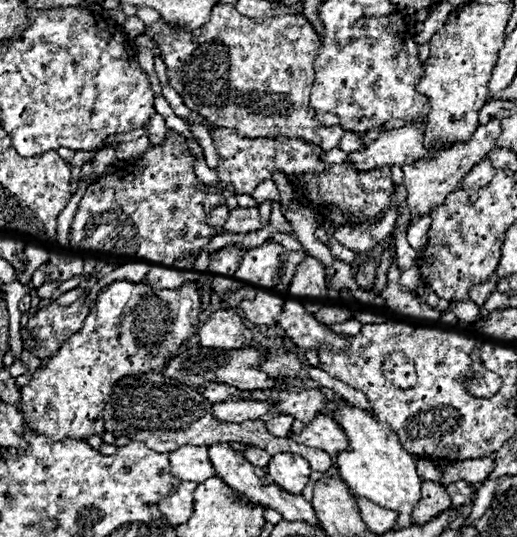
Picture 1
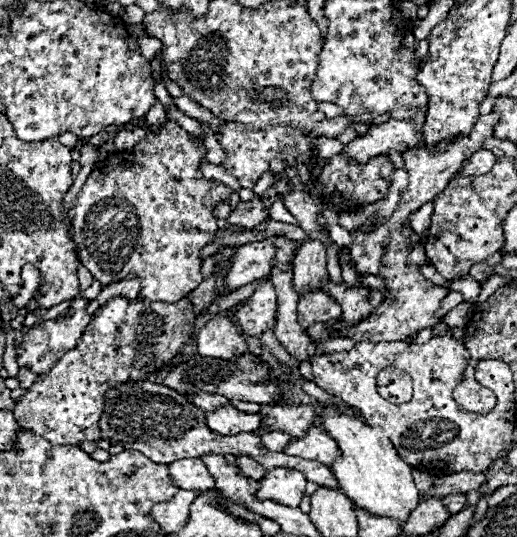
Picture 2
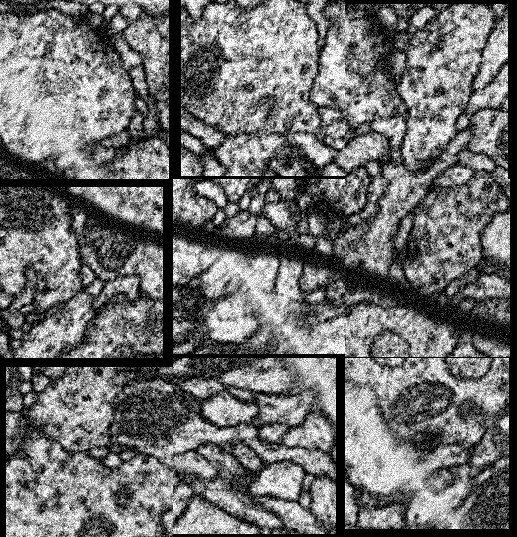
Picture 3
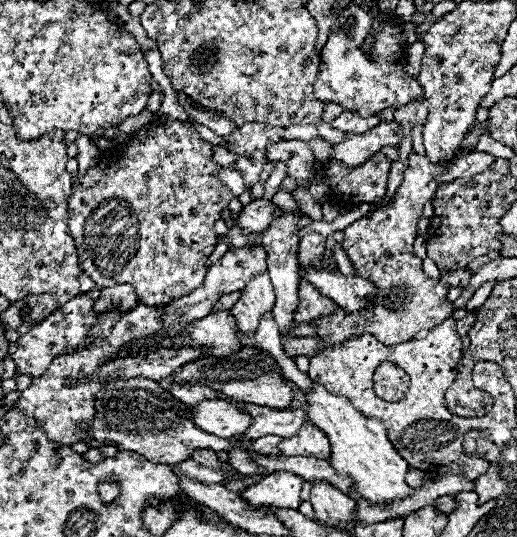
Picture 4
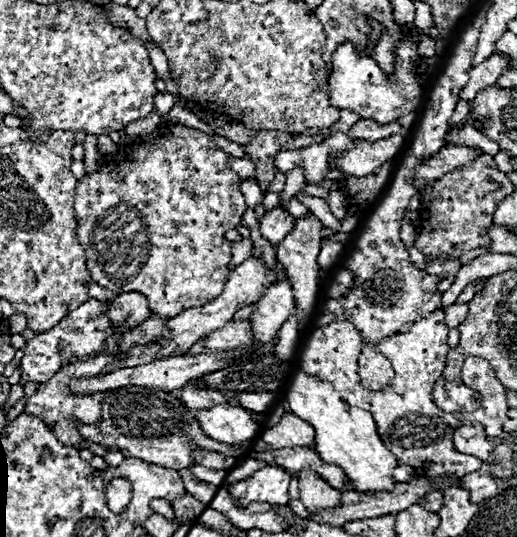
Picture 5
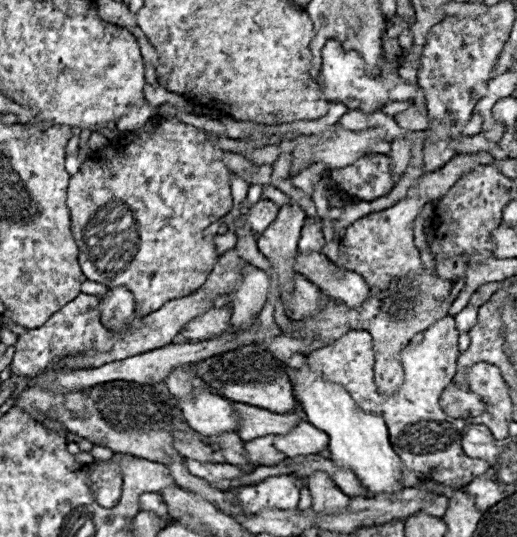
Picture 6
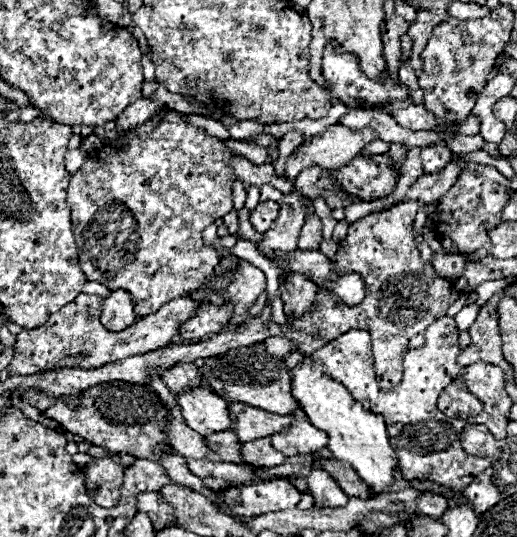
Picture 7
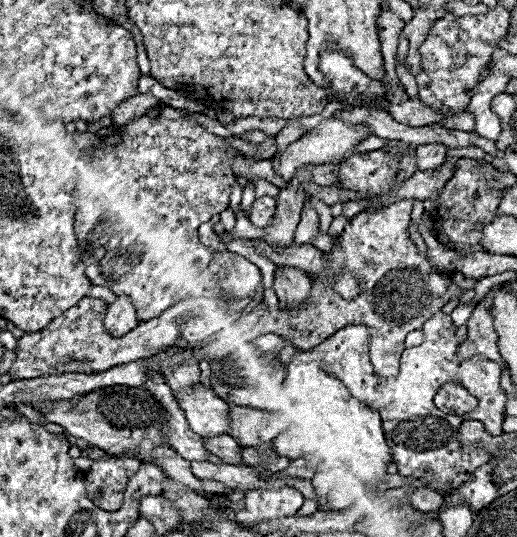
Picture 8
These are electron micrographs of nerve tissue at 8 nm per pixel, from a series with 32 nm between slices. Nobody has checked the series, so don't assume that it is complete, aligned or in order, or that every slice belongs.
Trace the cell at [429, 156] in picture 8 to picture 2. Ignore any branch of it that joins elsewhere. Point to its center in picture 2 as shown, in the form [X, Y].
[463, 49]

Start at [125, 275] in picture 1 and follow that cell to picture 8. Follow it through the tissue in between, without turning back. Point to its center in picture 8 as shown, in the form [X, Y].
[121, 318]

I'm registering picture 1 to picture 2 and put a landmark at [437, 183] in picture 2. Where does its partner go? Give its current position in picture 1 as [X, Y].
[434, 197]

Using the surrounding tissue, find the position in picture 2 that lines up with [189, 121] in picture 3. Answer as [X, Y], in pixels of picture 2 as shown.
[194, 108]

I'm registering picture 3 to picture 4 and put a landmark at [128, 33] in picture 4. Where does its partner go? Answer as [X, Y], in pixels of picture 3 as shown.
[111, 47]

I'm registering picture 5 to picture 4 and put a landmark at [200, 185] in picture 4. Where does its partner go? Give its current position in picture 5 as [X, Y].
[212, 192]

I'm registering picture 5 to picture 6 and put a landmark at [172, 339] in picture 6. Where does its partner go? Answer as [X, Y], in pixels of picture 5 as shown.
[188, 348]

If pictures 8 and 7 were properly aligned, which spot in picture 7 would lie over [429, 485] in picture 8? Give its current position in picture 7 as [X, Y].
[433, 489]

